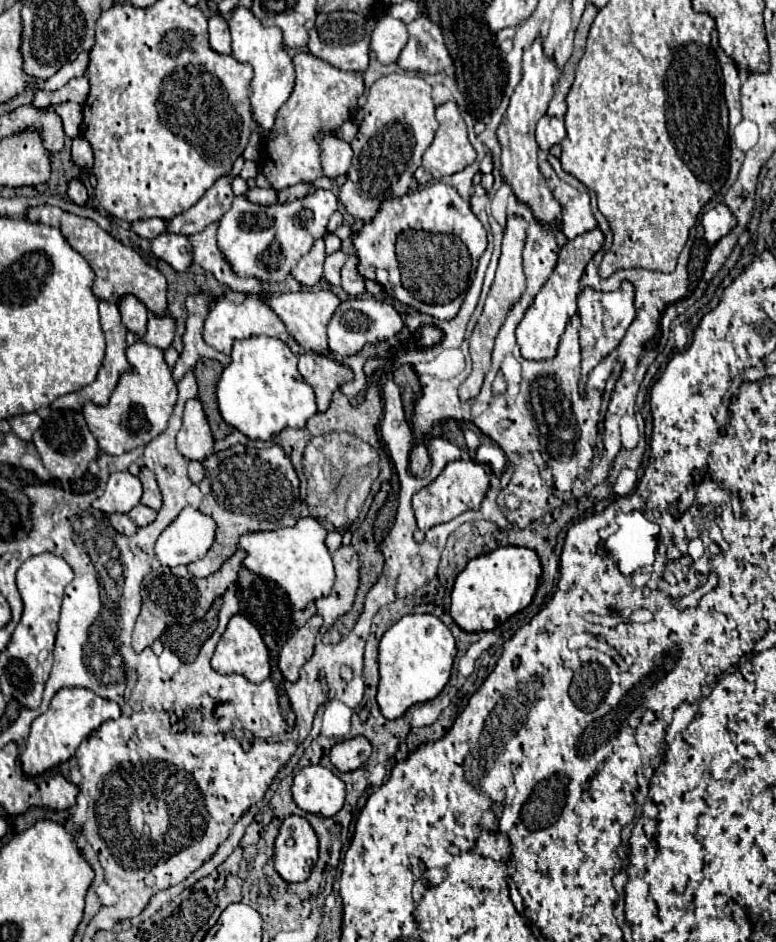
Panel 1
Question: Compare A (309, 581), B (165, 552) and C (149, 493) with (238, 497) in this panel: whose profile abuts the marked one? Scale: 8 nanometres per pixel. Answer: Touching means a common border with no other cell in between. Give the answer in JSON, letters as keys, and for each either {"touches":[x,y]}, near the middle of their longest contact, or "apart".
{"A":{"touches":[266,531]},"B":{"touches":[214,537]},"C":"apart"}

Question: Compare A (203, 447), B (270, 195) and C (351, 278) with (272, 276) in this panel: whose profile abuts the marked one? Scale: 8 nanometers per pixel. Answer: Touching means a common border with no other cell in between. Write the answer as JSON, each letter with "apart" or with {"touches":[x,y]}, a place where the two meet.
{"A":"apart","B":{"touches":[259,204]},"C":"apart"}

